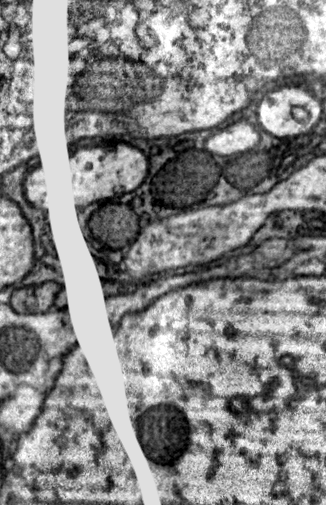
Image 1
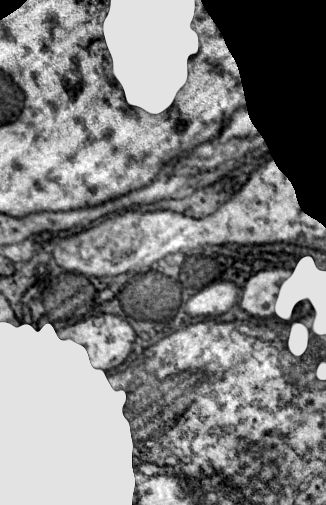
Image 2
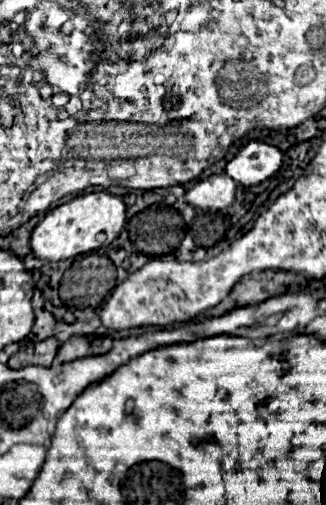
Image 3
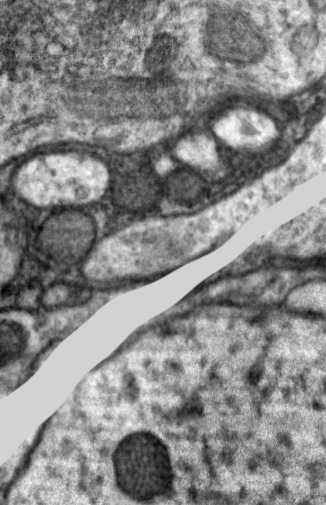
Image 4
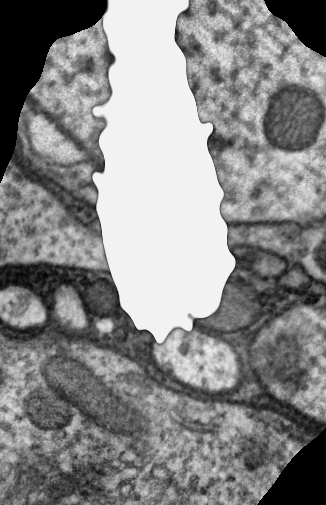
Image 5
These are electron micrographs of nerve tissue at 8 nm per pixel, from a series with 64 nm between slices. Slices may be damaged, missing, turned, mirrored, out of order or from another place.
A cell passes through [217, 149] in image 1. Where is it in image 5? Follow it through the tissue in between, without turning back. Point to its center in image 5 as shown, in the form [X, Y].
[69, 310]

